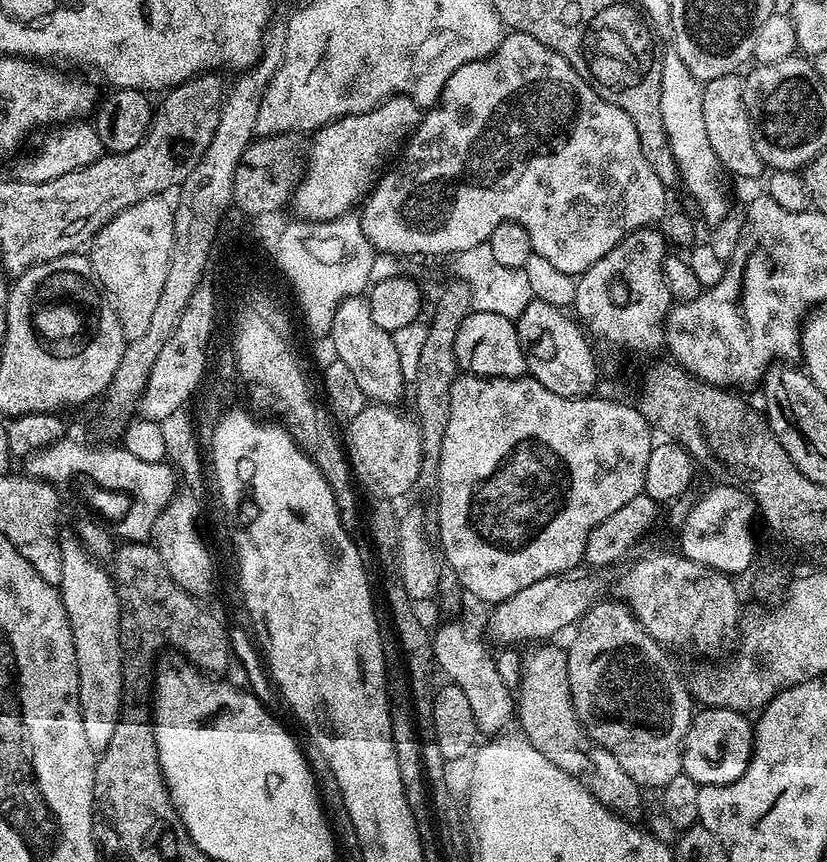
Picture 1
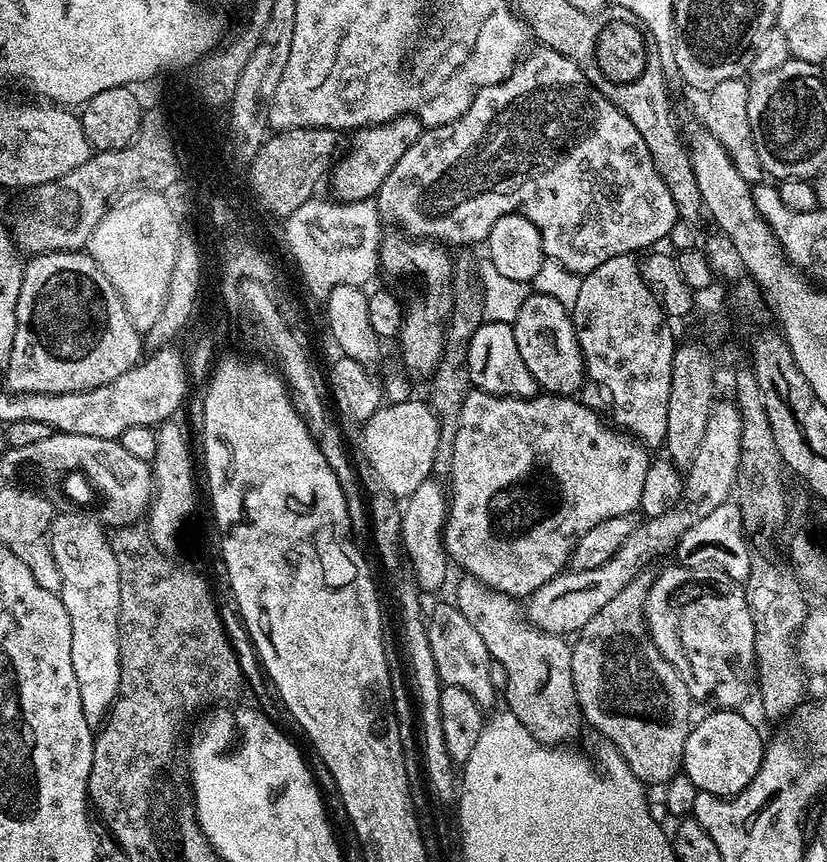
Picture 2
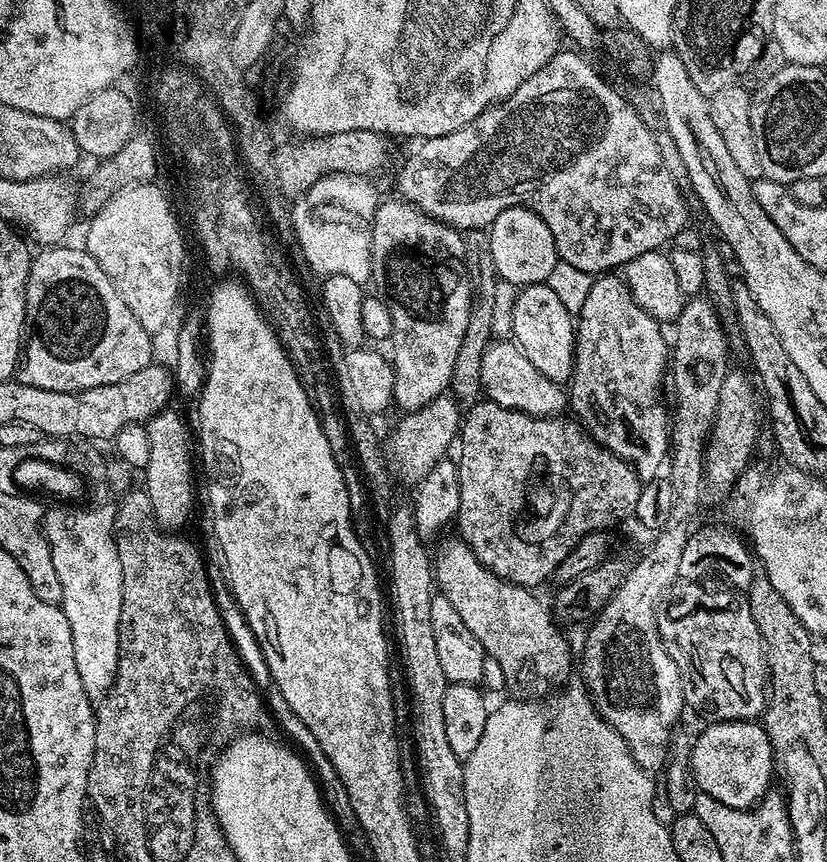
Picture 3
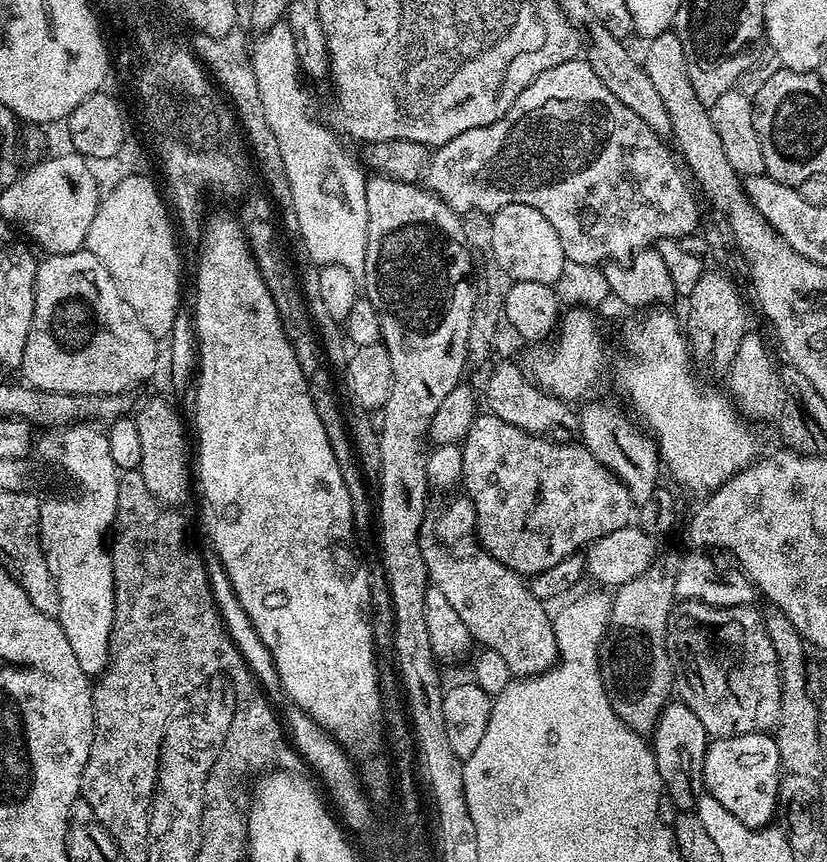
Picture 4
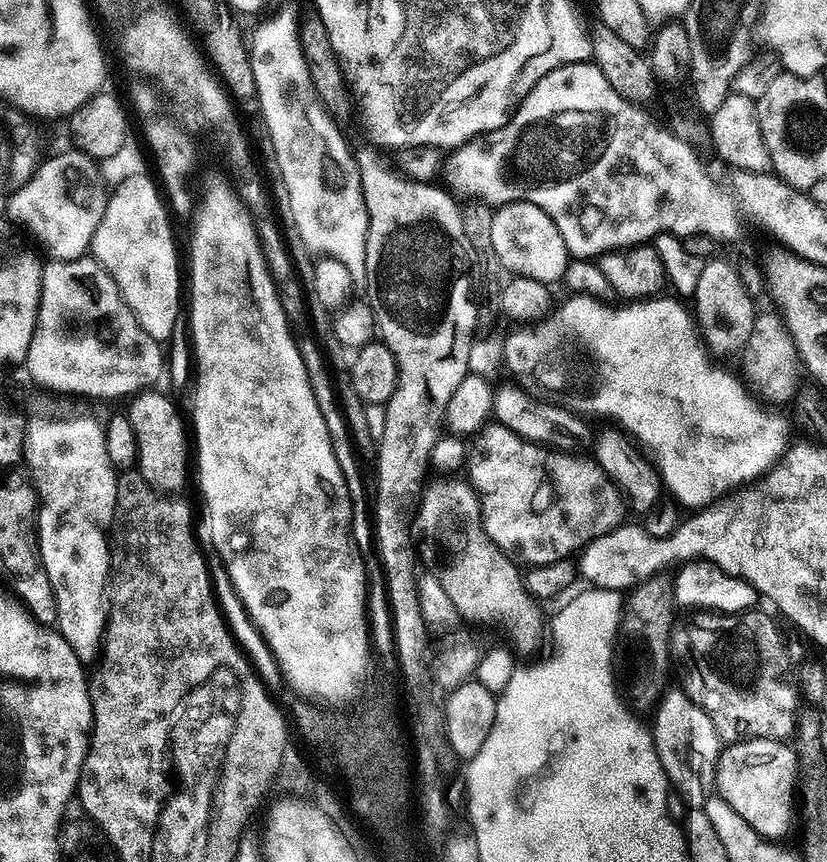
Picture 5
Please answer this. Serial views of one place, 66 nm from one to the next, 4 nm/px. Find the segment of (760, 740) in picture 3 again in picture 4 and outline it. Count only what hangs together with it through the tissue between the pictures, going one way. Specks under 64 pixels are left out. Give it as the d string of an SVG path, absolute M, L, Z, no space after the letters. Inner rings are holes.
M767 732L713 739L703 753L704 784L707 795L718 798L738 822L751 828L767 828L773 823L776 803L780 800L782 765L775 739Z

